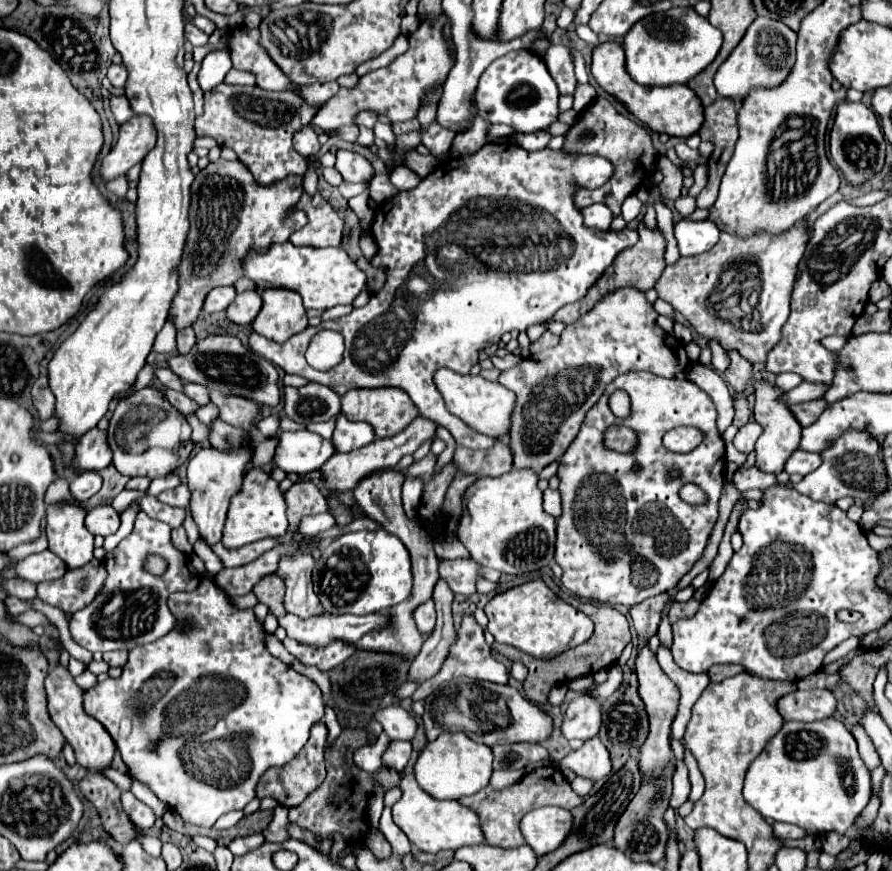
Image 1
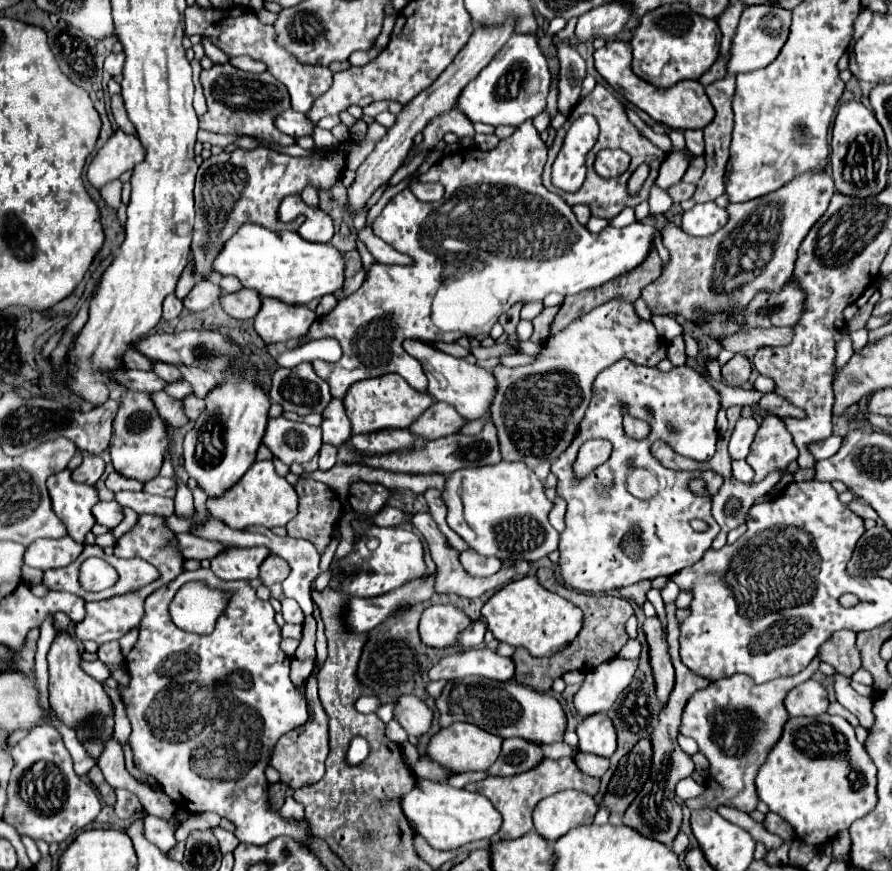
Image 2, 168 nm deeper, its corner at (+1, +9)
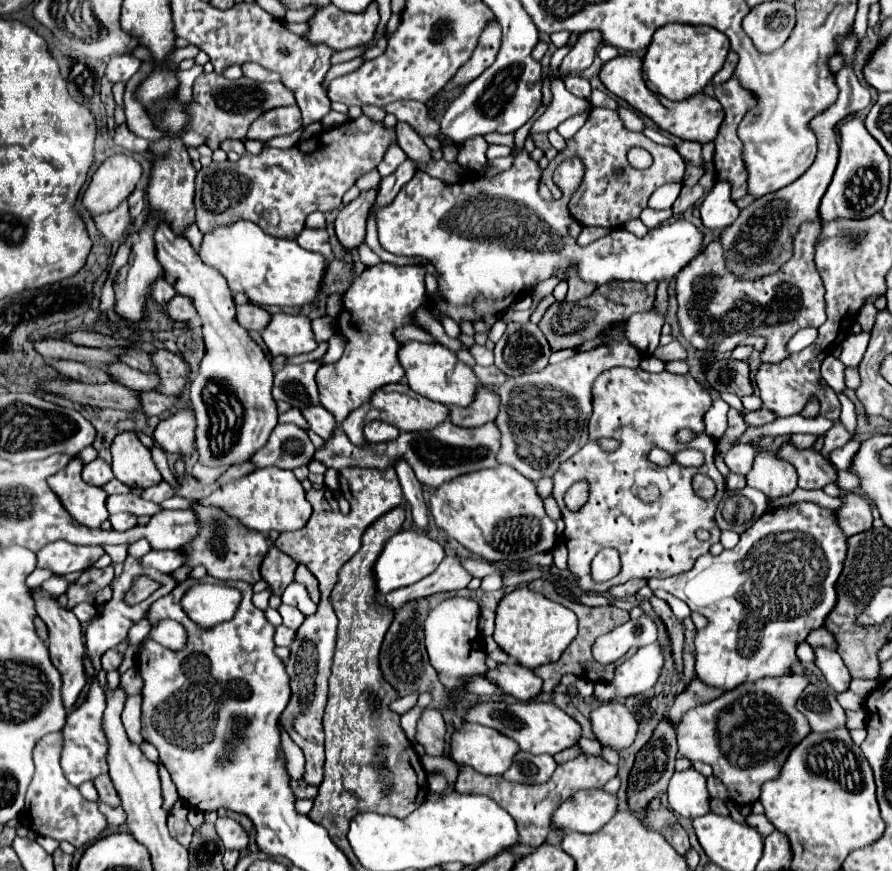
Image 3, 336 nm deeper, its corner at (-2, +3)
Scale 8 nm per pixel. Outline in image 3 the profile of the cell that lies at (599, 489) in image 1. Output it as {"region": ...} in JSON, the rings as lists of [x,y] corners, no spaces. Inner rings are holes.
{"region":[[[611,368],[597,376],[593,384],[593,414],[589,420],[589,436],[591,442],[585,444],[571,460],[559,466],[559,472],[553,476],[553,498],[557,500],[565,532],[563,540],[569,550],[569,566],[567,570],[577,582],[581,592],[597,592],[603,594],[615,584],[623,584],[631,578],[667,578],[675,576],[675,572],[685,572],[695,564],[695,560],[709,552],[709,546],[719,542],[719,526],[715,524],[715,508],[725,492],[725,480],[721,472],[715,468],[715,450],[717,440],[705,434],[703,416],[711,408],[709,392],[691,376],[691,374],[671,374],[659,372],[651,374],[641,368]],[[689,428],[695,438],[687,444],[677,442],[677,432]],[[599,438],[615,438],[621,442],[617,452],[603,452],[597,446]],[[653,446],[667,450],[669,454],[685,448],[697,448],[705,454],[705,464],[699,468],[681,468],[681,464],[671,464],[663,468],[669,478],[671,488],[659,496],[655,502],[643,502],[633,488],[633,474],[639,466],[651,464],[647,454]],[[695,474],[707,474],[717,484],[717,494],[713,500],[703,500],[695,496],[691,488],[691,480]],[[585,480],[589,484],[589,502],[579,510],[571,512],[565,508],[563,494],[573,482]],[[703,528],[709,530],[709,540],[697,540],[695,532]],[[603,548],[615,548],[621,554],[621,572],[607,580],[595,582],[591,578],[591,560]]]}

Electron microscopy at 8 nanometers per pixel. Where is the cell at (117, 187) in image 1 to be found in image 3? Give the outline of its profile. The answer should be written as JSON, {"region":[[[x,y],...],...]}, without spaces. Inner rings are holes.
{"region":[[[127,202],[119,204],[119,208],[115,208],[115,212],[107,212],[103,216],[95,218],[95,226],[97,230],[109,240],[109,242],[119,242],[125,238],[127,228],[131,224],[131,216],[129,216],[129,208]]]}

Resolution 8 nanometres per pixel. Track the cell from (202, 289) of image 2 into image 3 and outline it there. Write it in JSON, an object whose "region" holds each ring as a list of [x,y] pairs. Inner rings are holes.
{"region":[[[173,296],[165,306],[163,306],[163,312],[167,314],[169,320],[173,322],[189,322],[191,318],[197,316],[195,308],[191,308],[191,300],[187,300],[185,296]]]}

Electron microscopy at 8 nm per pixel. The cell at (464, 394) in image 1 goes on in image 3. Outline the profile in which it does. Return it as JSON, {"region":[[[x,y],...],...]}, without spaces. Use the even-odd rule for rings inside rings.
{"region":[[[405,342],[401,344],[399,352],[399,364],[405,370],[405,382],[413,392],[419,396],[425,396],[429,400],[441,402],[441,404],[459,404],[467,406],[471,404],[475,396],[475,386],[477,386],[477,376],[473,370],[465,364],[461,364],[455,356],[455,352],[447,350],[441,344],[421,344],[421,342]]]}

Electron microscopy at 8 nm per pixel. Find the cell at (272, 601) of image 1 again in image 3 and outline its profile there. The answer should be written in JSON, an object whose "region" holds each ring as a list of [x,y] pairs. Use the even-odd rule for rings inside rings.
{"region":[[[271,546],[261,564],[261,576],[273,588],[273,592],[277,596],[281,596],[283,590],[293,582],[295,568],[297,568],[297,562],[291,556],[287,556],[279,548]]]}

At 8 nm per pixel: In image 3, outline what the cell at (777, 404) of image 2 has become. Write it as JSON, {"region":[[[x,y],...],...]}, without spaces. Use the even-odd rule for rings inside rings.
{"region":[[[767,408],[745,414],[745,424],[747,426],[763,426],[763,424],[769,424],[773,420],[775,420],[775,416],[771,416],[771,412],[767,412]]]}

